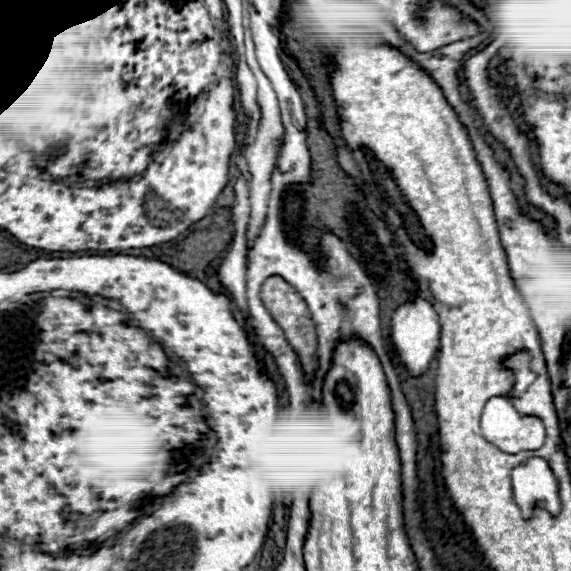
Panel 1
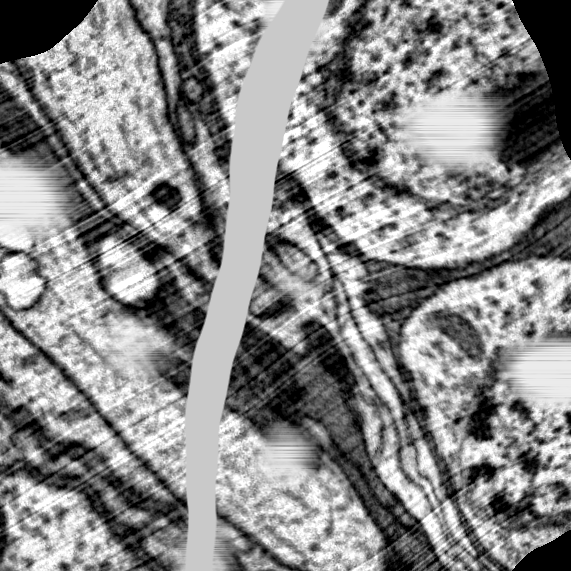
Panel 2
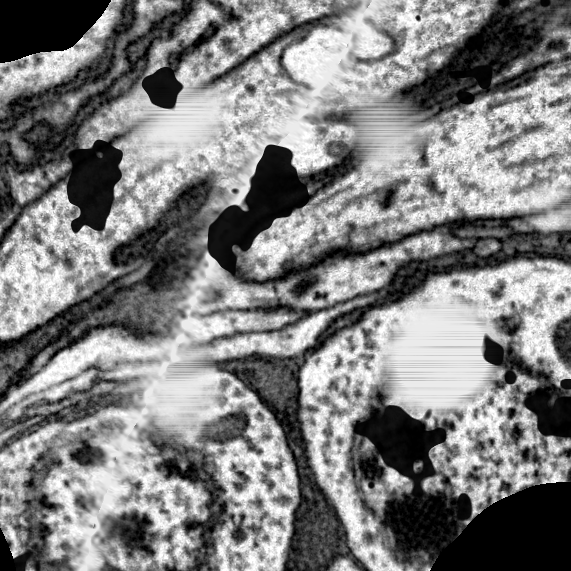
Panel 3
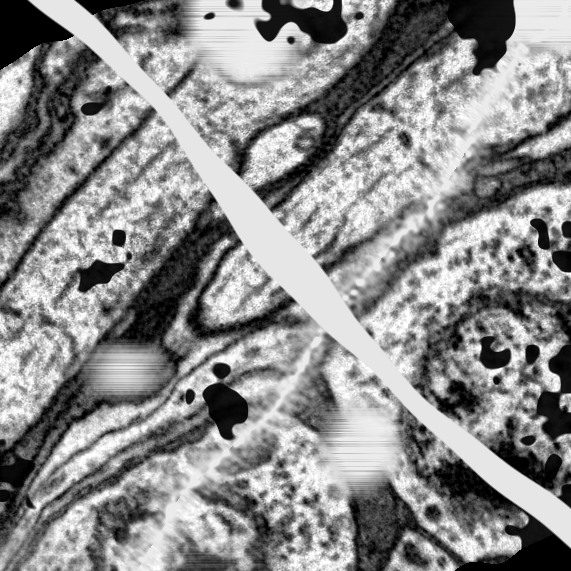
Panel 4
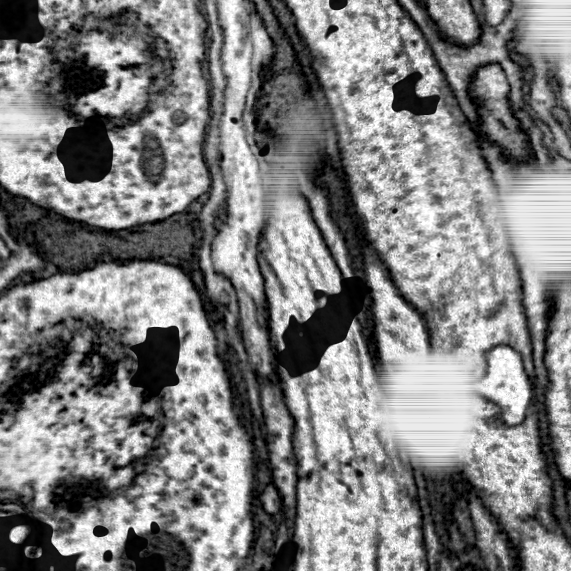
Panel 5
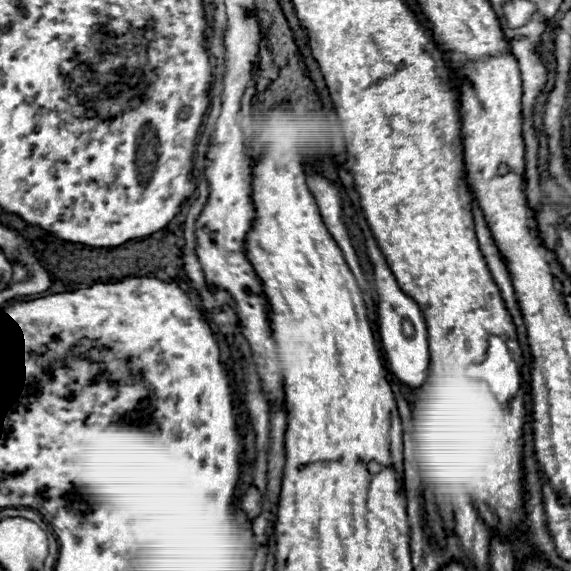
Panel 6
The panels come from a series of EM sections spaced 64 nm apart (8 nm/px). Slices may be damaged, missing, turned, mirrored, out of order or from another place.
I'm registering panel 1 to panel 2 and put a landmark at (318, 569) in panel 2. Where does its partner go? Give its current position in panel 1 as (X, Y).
(400, 56)

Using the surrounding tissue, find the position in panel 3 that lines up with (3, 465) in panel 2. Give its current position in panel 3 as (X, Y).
(140, 1)

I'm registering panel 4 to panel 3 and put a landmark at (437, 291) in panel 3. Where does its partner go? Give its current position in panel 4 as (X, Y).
(447, 239)

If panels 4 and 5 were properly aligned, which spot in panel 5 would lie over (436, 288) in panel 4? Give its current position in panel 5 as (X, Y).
(206, 392)

